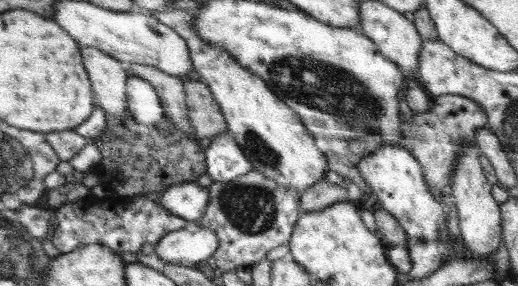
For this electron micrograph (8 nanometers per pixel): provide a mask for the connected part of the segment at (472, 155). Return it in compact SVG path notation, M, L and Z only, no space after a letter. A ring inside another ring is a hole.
M477 146L469 147L463 151L463 157L459 159L452 181L451 197L457 206L461 237L467 248L476 256L473 258L487 257L499 247L499 233L501 233L501 218L499 205L491 197L491 183L487 183L479 159L477 159Z

